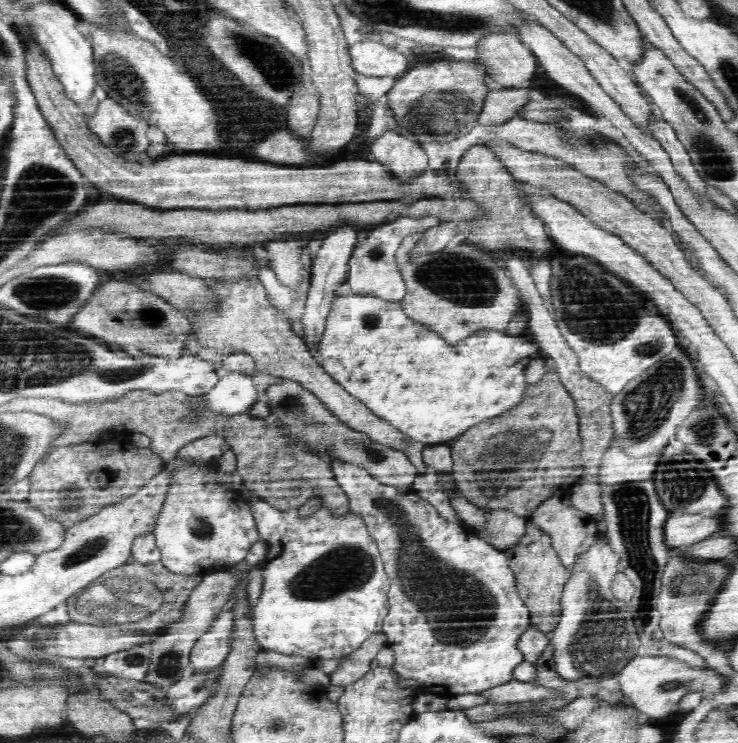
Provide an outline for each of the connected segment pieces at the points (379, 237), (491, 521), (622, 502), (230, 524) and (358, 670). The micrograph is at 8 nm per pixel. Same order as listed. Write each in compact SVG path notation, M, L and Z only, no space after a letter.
M424 216L422 218L397 218L394 222L383 222L369 228L370 233L356 244L347 262L347 275L341 284L347 283L356 294L375 296L390 301L401 301L406 294L406 287L401 270L397 266L397 251L402 240L416 232L426 232L434 226L438 226L440 220L436 216Z
M492 509L488 514L485 529L479 536L500 551L510 548L524 536L527 517L514 514L509 509Z
M640 480L640 482L622 482L612 486L602 485L601 499L604 507L604 519L607 524L606 538L617 555L621 557L620 568L630 582L635 586L635 593L629 603L615 602L622 610L630 612L635 624L640 642L638 655L640 656L669 656L680 658L690 666L703 666L703 658L684 645L677 645L666 639L652 637L659 628L662 610L659 607L662 576L664 567L669 559L671 548L666 546L664 538L664 524L668 520L668 510L658 500L654 482Z
M184 465L180 466L178 470L172 470L168 474L168 489L166 500L163 500L163 505L161 511L158 514L158 520L155 524L155 529L153 530L156 544L161 552L161 561L165 564L167 569L175 573L182 573L182 575L207 575L214 574L214 572L221 571L222 569L228 568L230 564L242 564L244 563L244 558L248 554L250 547L259 540L258 529L255 523L255 518L253 512L251 511L250 505L247 500L240 493L239 489L231 489L228 485L224 484L224 481L220 480L220 474L217 470L212 468L212 465Z
M383 633L373 634L359 646L357 651L340 658L340 665L330 675L331 684L346 687L363 678L370 670L372 660L386 646Z

